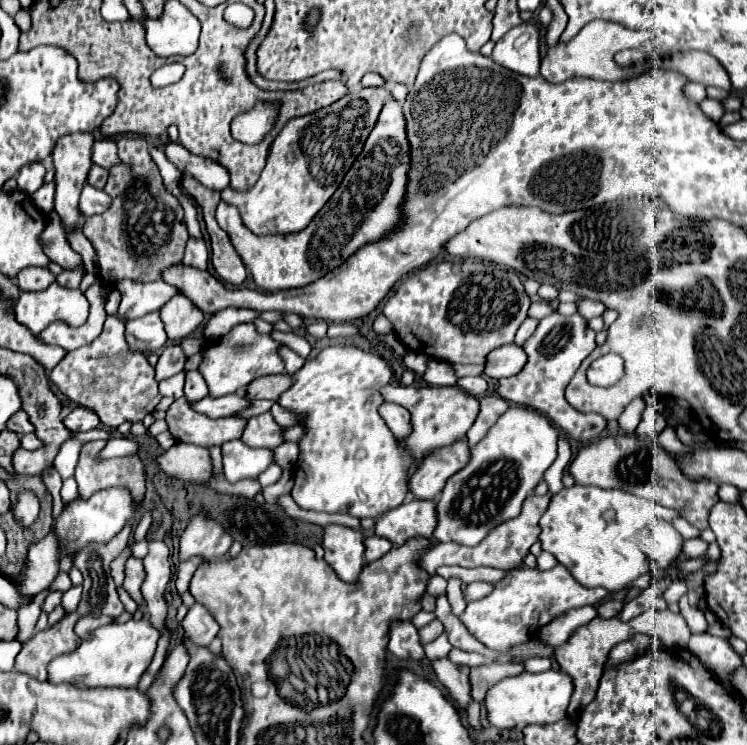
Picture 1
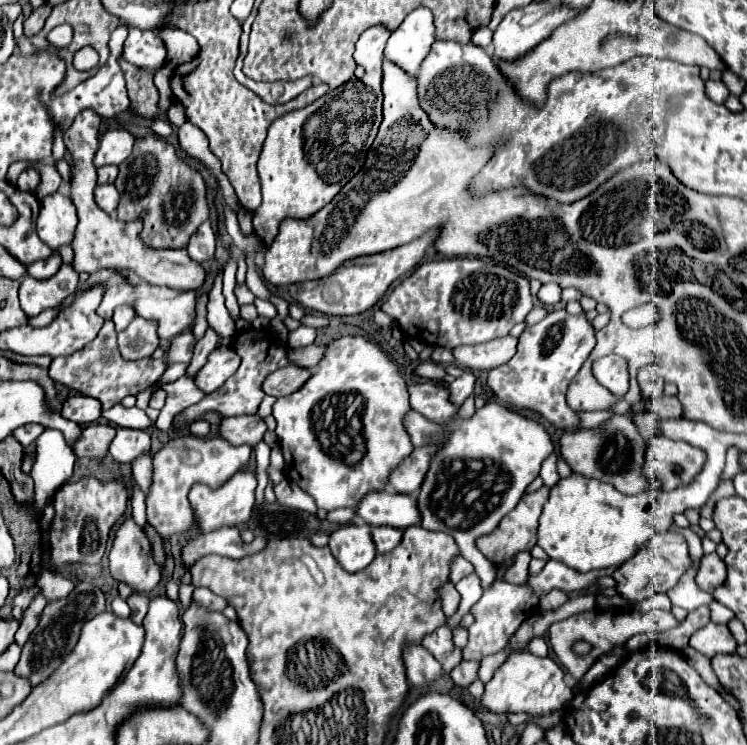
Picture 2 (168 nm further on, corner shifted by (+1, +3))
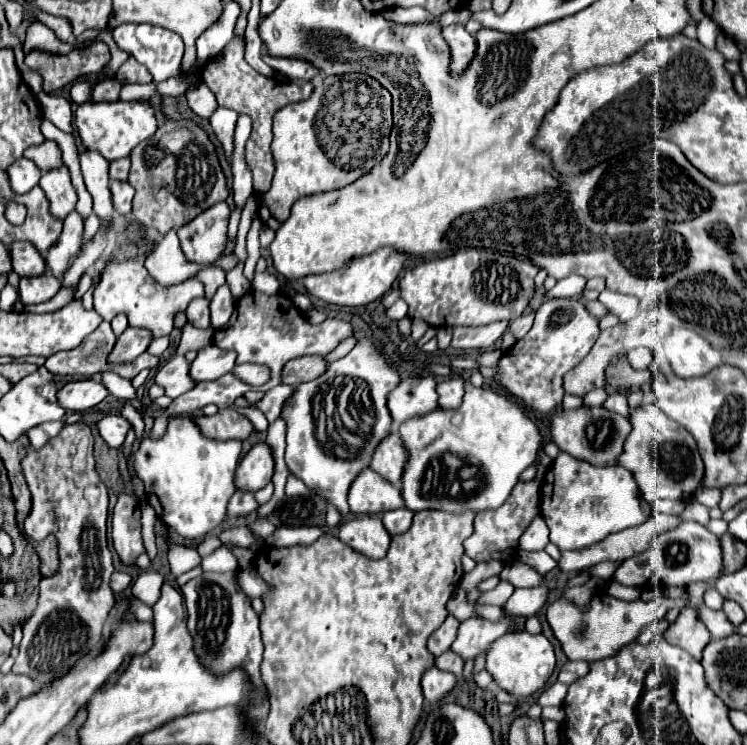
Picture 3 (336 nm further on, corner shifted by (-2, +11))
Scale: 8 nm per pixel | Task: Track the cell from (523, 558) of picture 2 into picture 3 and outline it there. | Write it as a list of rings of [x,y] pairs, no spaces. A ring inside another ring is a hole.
[[[517,561],[503,569],[503,577],[513,583],[513,587],[539,587],[543,583],[543,575],[539,575],[533,567]]]

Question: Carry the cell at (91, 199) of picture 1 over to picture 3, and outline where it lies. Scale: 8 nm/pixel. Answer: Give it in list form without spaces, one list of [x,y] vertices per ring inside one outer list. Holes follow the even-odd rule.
[[[113,181],[111,183],[111,195],[113,195],[113,207],[119,215],[131,213],[131,199],[135,195],[133,187],[127,181]]]

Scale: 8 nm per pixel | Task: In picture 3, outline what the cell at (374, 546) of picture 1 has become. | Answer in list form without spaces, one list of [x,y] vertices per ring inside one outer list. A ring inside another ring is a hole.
[[[397,509],[397,511],[383,513],[383,525],[391,537],[405,533],[411,525],[411,519],[413,519],[413,513],[409,509]]]

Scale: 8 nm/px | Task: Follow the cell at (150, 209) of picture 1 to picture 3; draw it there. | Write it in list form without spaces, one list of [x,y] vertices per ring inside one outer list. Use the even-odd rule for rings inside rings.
[[[165,121],[153,137],[131,151],[129,185],[135,189],[131,217],[161,235],[179,229],[211,205],[225,201],[225,175],[207,133],[191,121]]]

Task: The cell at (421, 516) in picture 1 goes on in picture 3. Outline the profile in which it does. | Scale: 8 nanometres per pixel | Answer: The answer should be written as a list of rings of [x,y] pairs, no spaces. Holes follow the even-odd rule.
[[[365,469],[351,485],[349,507],[355,515],[377,515],[391,509],[405,509],[399,487],[385,481],[379,473]]]

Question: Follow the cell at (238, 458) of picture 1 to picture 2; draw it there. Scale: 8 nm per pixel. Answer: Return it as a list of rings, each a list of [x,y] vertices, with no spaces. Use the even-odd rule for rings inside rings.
[[[208,435],[208,437],[174,437],[170,439],[158,453],[152,457],[152,485],[146,497],[148,505],[148,523],[164,537],[168,539],[174,533],[186,533],[190,529],[198,527],[194,509],[188,501],[188,491],[194,483],[204,483],[210,489],[218,489],[224,485],[238,469],[248,465],[252,447],[240,445],[234,447],[226,439]]]

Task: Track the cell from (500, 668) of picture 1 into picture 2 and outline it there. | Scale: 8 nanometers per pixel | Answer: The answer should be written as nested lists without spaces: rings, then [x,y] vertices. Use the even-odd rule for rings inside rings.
[[[460,661],[460,665],[456,665],[452,669],[452,681],[458,685],[458,687],[468,687],[478,675],[478,661]]]

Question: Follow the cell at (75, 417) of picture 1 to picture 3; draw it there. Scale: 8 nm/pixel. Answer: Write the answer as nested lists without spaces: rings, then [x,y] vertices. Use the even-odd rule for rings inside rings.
[[[85,379],[85,381],[75,381],[67,383],[59,393],[59,405],[67,411],[87,411],[99,405],[109,391],[103,387],[103,383],[95,379]]]

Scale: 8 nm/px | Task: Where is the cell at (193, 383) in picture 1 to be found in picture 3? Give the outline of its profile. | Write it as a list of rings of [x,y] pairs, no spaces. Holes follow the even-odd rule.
[[[223,285],[211,301],[211,329],[223,329],[235,309],[235,301],[227,285]]]

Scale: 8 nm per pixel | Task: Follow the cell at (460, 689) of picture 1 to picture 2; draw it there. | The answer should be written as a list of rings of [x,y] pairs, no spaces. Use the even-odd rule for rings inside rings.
[[[442,625],[436,631],[432,631],[430,635],[426,635],[422,645],[442,663],[446,673],[450,673],[452,667],[462,661],[462,651],[454,645],[452,629],[448,625]]]

